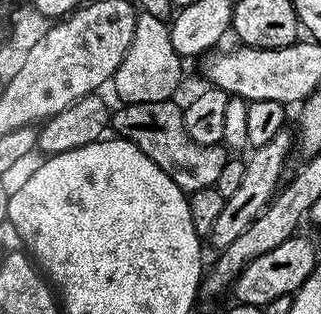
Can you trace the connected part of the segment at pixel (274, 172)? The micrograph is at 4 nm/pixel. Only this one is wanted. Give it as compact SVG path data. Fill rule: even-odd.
M283 130L276 133L272 142L264 142L264 146L255 148L249 153L251 156L248 156L246 160L244 179L240 182L240 187L231 196L226 197L224 210L220 210L217 221L210 231L208 244L210 243L214 250L232 246L232 242L236 238L240 238L240 234L244 234L244 230L248 230L248 226L252 226L252 222L256 222L258 215L274 199L284 177L287 175L286 159L290 156L290 148L292 152L296 144L295 137L291 133L289 136L288 132Z

